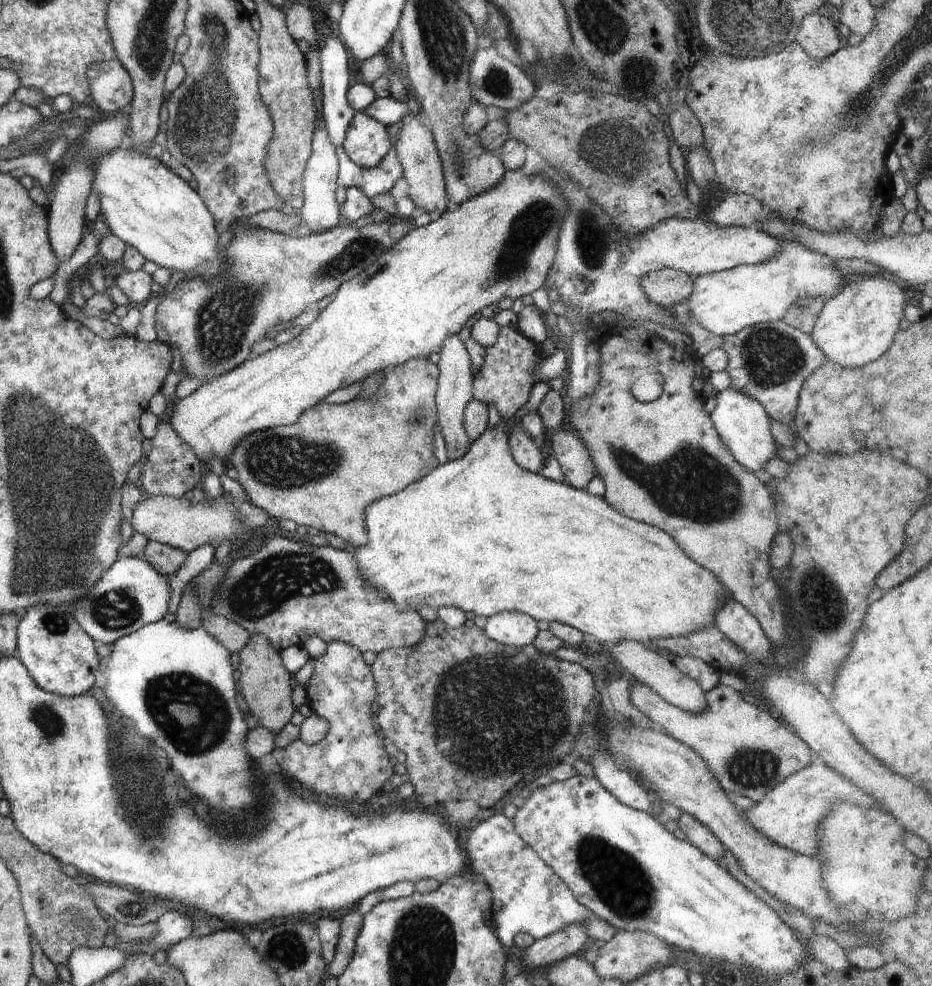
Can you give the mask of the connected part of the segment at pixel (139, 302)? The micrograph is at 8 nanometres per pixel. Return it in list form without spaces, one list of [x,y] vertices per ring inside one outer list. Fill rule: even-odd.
[[[140,269],[121,272],[110,283],[115,284],[121,290],[132,306],[141,307],[153,296],[150,291],[152,281],[152,275]]]

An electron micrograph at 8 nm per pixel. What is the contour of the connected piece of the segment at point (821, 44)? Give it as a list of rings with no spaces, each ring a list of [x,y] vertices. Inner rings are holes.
[[[819,14],[803,18],[795,40],[806,51],[806,54],[815,59],[834,54],[842,47],[837,28],[828,17]]]

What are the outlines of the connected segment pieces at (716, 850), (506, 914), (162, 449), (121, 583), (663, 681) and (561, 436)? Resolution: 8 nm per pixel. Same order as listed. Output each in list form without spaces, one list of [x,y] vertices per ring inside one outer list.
[[[682,813],[678,820],[680,830],[684,832],[688,841],[698,850],[701,850],[706,856],[717,861],[723,852],[726,851],[721,840],[709,829],[706,828],[699,820],[696,820],[689,814]]]
[[[498,809],[493,816],[490,816],[488,819],[478,824],[478,826],[476,826],[476,828],[470,832],[470,836],[466,842],[465,854],[467,855],[467,860],[470,866],[469,872],[476,874],[476,876],[481,878],[481,881],[484,881],[486,884],[488,884],[488,888],[492,890],[491,912],[493,918],[496,920],[495,935],[505,948],[511,947],[515,944],[513,938],[518,933],[530,934],[532,938],[538,940],[548,936],[549,934],[555,933],[557,930],[562,930],[565,926],[577,922],[583,922],[588,927],[587,936],[593,941],[597,939],[609,941],[618,931],[611,924],[600,920],[591,910],[588,910],[585,906],[582,906],[582,904],[580,904],[580,902],[574,898],[572,891],[568,888],[568,886],[566,886],[566,884],[564,884],[564,881],[557,876],[557,874],[540,858],[540,856],[538,856],[538,853],[533,848],[530,848],[530,846],[524,842],[523,838],[520,838],[520,835],[515,831],[513,819],[506,817],[500,809]]]
[[[167,416],[160,419],[151,445],[152,449],[148,454],[147,462],[141,468],[139,483],[143,490],[152,496],[168,495],[181,499],[188,490],[192,491],[199,485],[205,471],[204,466],[195,452],[192,452],[191,447],[170,426]]]
[[[120,556],[85,597],[64,610],[74,617],[93,641],[113,644],[120,637],[132,634],[166,616],[171,592],[166,579],[144,557]]]
[[[620,641],[615,645],[610,645],[609,649],[612,651],[613,657],[626,668],[633,680],[647,684],[672,706],[689,713],[699,713],[706,708],[705,692],[700,688],[700,685],[684,676],[672,662],[658,654],[657,649],[636,641]]]
[[[558,428],[548,431],[548,441],[554,448],[554,454],[560,470],[564,475],[564,483],[578,490],[586,490],[595,474],[595,464],[575,431]]]

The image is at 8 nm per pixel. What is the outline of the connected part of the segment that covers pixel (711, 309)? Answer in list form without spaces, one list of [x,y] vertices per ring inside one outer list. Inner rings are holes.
[[[779,241],[781,253],[755,265],[738,265],[730,270],[695,277],[691,297],[686,303],[691,317],[694,317],[712,334],[725,337],[736,334],[743,328],[760,323],[782,321],[786,311],[800,298],[836,297],[844,288],[844,277],[835,267],[835,261],[826,255],[818,254],[796,241]]]

